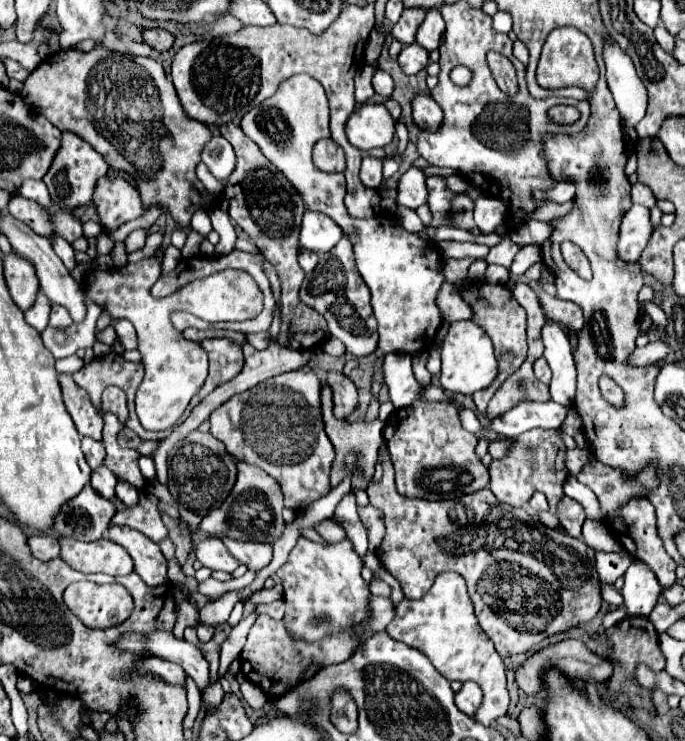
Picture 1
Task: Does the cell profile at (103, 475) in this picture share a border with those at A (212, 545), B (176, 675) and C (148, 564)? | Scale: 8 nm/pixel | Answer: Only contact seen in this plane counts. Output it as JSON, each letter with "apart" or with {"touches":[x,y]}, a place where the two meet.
{"A":"apart","B":"apart","C":"apart"}

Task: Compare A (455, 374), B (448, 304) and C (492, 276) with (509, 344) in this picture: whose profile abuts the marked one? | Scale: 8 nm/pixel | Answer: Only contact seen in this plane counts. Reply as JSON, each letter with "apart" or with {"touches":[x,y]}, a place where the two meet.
{"A":{"touches":[494,355]},"B":{"touches":[469,304]},"C":{"touches":[493,284]}}

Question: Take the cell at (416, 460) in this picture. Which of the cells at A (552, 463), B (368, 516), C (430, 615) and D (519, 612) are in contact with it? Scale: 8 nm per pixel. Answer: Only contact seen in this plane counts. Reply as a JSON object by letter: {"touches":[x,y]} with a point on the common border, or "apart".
{"A":{"touches":[488,476]},"B":"apart","C":"apart","D":{"touches":[408,496]}}

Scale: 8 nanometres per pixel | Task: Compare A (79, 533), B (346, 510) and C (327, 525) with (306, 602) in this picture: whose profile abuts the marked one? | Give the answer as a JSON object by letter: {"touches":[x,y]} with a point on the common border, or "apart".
{"A":"apart","B":{"touches":[353,546]},"C":{"touches":[336,542]}}

